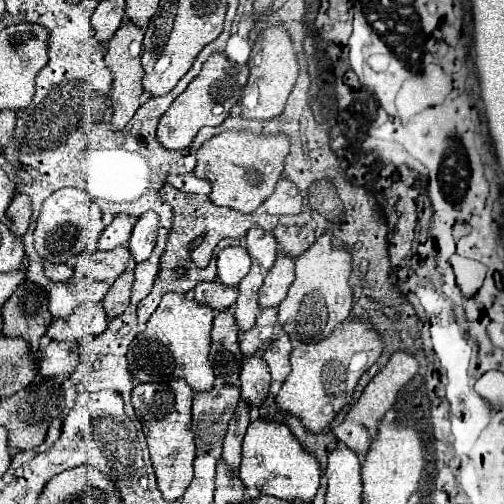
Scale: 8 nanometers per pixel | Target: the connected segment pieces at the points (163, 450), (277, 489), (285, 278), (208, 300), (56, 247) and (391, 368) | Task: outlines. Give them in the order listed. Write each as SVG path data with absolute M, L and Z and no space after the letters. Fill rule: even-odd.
M185 381L165 383L141 383L133 389L131 403L135 417L141 421L143 435L149 445L151 463L157 475L157 485L165 501L179 501L193 479L193 459L195 443L191 431L191 401L193 391Z
M259 419L251 423L245 433L239 477L245 485L249 499L257 499L261 495L273 495L285 501L311 503L319 489L321 471L315 457L299 445L299 441L291 435L289 427L271 423L267 419Z
M277 255L275 265L267 273L261 289L259 289L259 305L261 307L277 307L285 295L289 285L293 283L293 259L287 255Z
M215 281L209 283L199 283L193 289L193 299L199 305L209 305L213 311L223 311L235 305L237 299L237 287L223 287Z
M71 187L59 189L49 199L45 199L41 207L35 227L35 251L47 263L73 265L77 255L87 247L89 239L99 235L101 229L101 211L85 191Z
M403 351L393 353L391 359L389 359L389 363L387 363L387 365L373 377L373 381L365 387L363 395L361 395L359 401L353 405L353 409L349 411L349 415L345 417L345 421L333 429L335 437L337 437L343 445L347 445L359 459L363 459L365 453L369 453L369 447L371 447L371 443L373 443L373 439L375 439L375 435L377 435L377 427L379 427L379 423L383 421L385 413L393 407L399 389L401 389L403 385L407 385L409 379L411 379L417 371L419 371L417 359L413 359L411 355L407 355L407 353L403 353Z

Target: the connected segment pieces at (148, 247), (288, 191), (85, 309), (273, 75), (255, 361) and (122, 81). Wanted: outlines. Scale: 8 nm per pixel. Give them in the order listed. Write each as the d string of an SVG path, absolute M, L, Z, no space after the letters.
M153 211L143 213L135 223L129 239L129 253L135 259L135 263L143 263L149 259L157 241L157 223L159 217Z
M279 179L273 195L263 203L263 207L271 215L297 215L301 209L301 195L291 181Z
M85 303L75 309L73 315L57 319L47 329L47 339L51 341L71 341L81 343L99 337L107 329L107 317L101 303Z
M271 27L271 29L263 31L263 35L253 45L253 51L249 57L249 71L251 71L251 75L243 89L243 97L241 97L241 117L269 121L269 119L281 115L285 101L297 79L295 49L283 27Z
M263 349L245 359L239 379L241 379L241 399L247 401L249 407L261 407L269 395L271 385L267 363L263 361Z
M127 21L117 29L117 33L109 41L109 47L105 53L105 65L113 73L113 83L111 83L111 93L109 93L111 103L113 103L113 119L111 119L113 131L123 129L141 105L139 103L141 93L143 93L143 85L141 85L141 77L143 77L141 51L143 51L143 45L141 45L141 41L143 41L143 31L139 27L135 27L131 21Z

